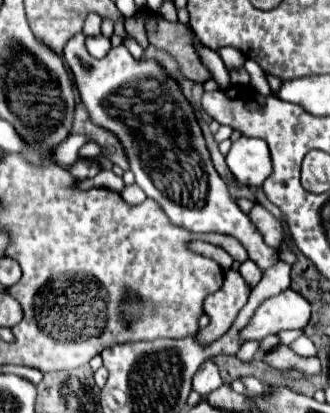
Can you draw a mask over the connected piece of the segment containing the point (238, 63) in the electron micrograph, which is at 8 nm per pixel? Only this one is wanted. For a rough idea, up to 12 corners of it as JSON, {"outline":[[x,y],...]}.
{"outline":[[225,46],[219,50],[225,66],[237,70],[245,64],[239,50]]}

